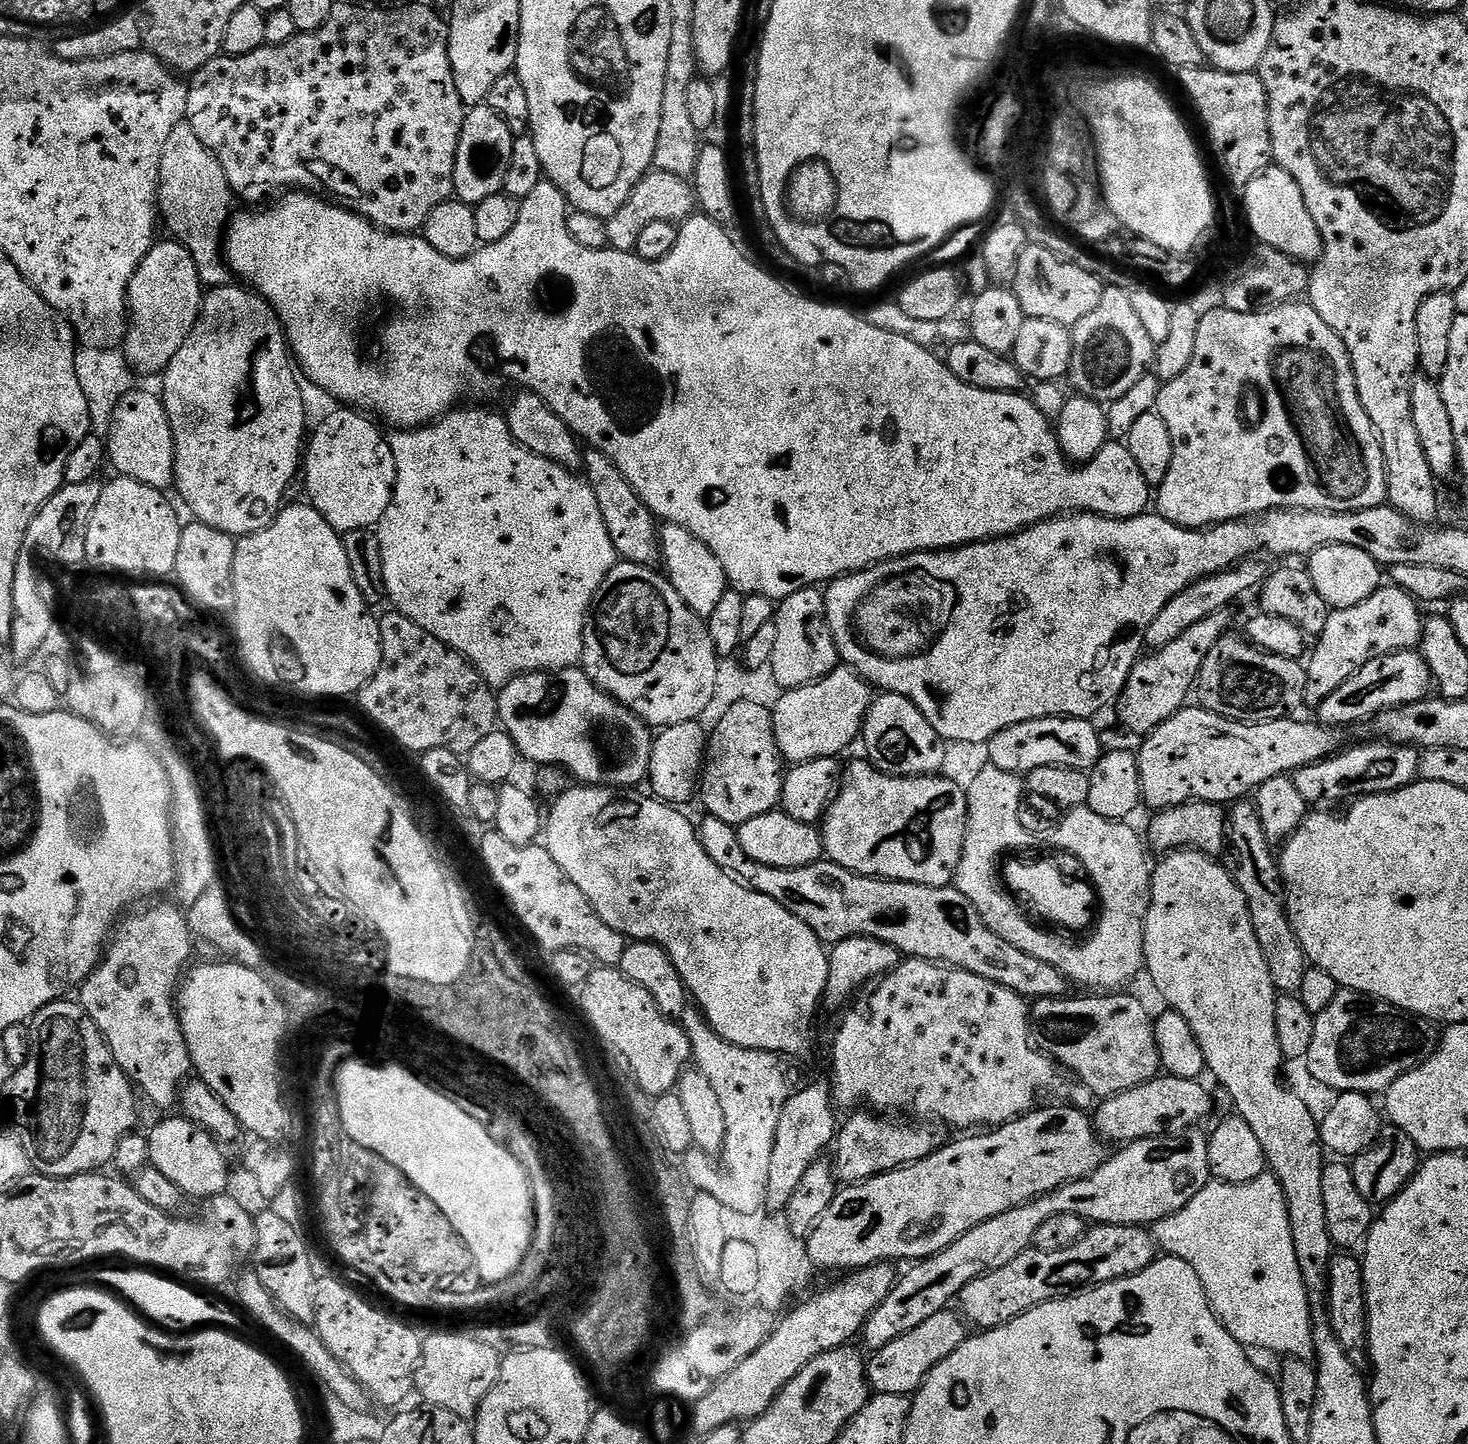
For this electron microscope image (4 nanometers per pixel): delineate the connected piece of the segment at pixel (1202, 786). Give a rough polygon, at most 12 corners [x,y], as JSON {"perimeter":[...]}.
{"perimeter":[[1181,708],[1143,737],[1152,810],[1228,806],[1341,751],[1341,729]]}

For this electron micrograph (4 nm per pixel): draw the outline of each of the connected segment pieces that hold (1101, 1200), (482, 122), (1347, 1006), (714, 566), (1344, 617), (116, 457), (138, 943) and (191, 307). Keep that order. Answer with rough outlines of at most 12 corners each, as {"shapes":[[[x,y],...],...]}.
{"shapes":[[[1200,1130],[1135,1140],[1086,1178],[915,1261],[862,1329],[890,1346],[1046,1218],[1154,1226],[1210,1183]],[[487,103],[467,109],[455,199],[504,191],[514,142]],[[1362,992],[1315,1013],[1308,1072],[1333,1093],[1387,1093],[1438,1028]],[[682,524],[659,529],[663,571],[695,616],[714,614],[728,575]],[[1381,586],[1329,611],[1306,660],[1318,706],[1366,662],[1415,649],[1421,605]],[[121,397],[106,437],[120,476],[173,487],[174,434],[163,399]],[[173,904],[125,915],[78,989],[156,1108],[193,1071],[178,989],[194,956]],[[153,243],[128,283],[122,351],[163,373],[206,288],[190,250]]]}

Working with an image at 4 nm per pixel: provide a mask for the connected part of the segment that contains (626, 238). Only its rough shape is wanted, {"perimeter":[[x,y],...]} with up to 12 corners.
{"perimeter":[[649,171],[607,217],[608,247],[635,252],[650,222],[697,211],[683,176]]}

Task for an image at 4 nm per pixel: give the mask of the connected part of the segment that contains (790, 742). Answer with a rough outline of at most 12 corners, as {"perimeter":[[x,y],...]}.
{"perimeter":[[847,666],[772,707],[789,765],[836,758],[874,699]]}

